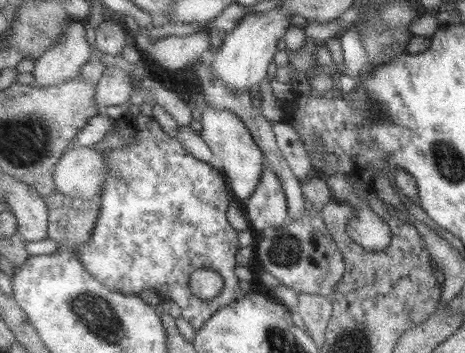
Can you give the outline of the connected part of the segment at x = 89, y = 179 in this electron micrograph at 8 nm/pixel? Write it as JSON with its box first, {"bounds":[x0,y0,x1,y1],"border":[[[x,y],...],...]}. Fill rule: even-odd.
{"bounds":[53,147,107,199],"border":[[[89,147],[67,148],[53,167],[54,190],[74,199],[98,199],[107,165],[103,153]]]}

